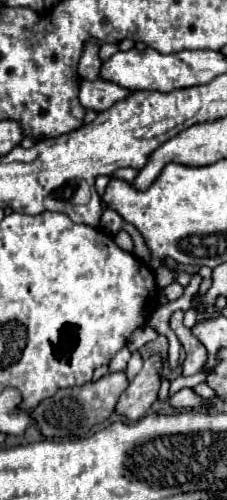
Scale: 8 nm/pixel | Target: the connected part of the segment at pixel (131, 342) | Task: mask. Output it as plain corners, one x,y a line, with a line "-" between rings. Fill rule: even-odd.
148,326
140,327
133,332
128,340
129,350
139,350
144,344
154,340
158,334

